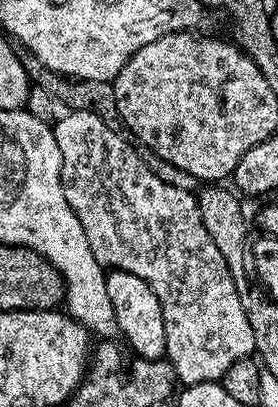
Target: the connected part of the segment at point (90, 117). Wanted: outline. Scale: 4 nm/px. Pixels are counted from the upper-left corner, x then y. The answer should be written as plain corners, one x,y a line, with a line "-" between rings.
82,108
63,114
53,126
61,157
61,183
67,204
71,204
79,224
83,224
83,232
87,232
95,260
103,268
139,276
155,292
167,328
165,358
173,365
178,383
194,386
200,382
220,382
235,360
254,353
255,336
229,266
207,228
203,228
196,197
159,180
150,163
141,159
142,151
120,129
112,130
112,125
96,109

